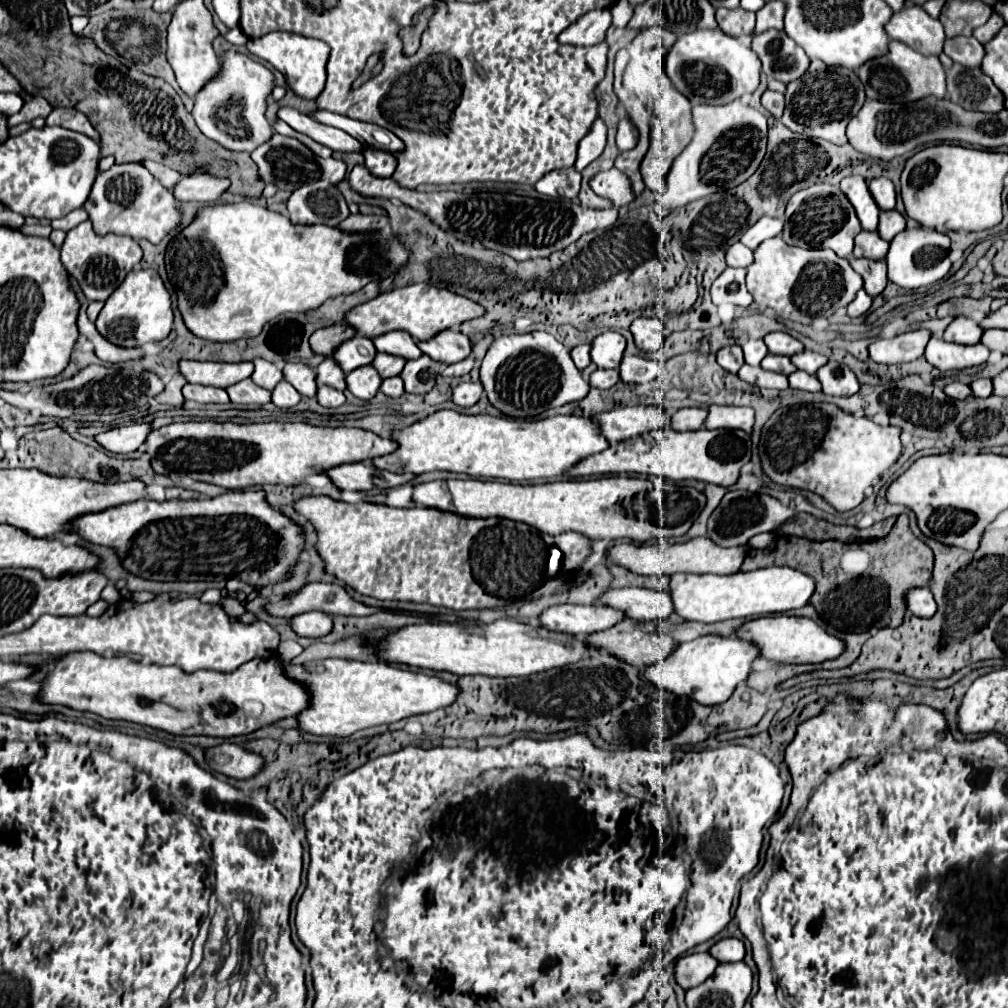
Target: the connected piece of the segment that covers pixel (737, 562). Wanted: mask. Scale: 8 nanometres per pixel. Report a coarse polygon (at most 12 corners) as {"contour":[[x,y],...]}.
{"contour":[[708,537],[620,543],[610,563],[638,575],[740,571],[746,547]]}

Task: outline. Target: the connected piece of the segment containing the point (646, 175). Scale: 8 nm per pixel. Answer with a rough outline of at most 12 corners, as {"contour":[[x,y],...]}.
{"contour":[[666,49],[626,69],[652,113],[644,185],[664,193],[672,161],[694,133],[690,101],[664,73]]}

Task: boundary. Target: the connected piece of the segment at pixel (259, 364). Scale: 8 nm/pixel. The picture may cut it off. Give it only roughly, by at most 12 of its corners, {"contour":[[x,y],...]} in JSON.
{"contour":[[254,359],[252,381],[272,391],[282,379],[274,363]]}

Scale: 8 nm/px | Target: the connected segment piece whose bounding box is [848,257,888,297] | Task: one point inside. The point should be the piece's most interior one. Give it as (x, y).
(873, 272)

